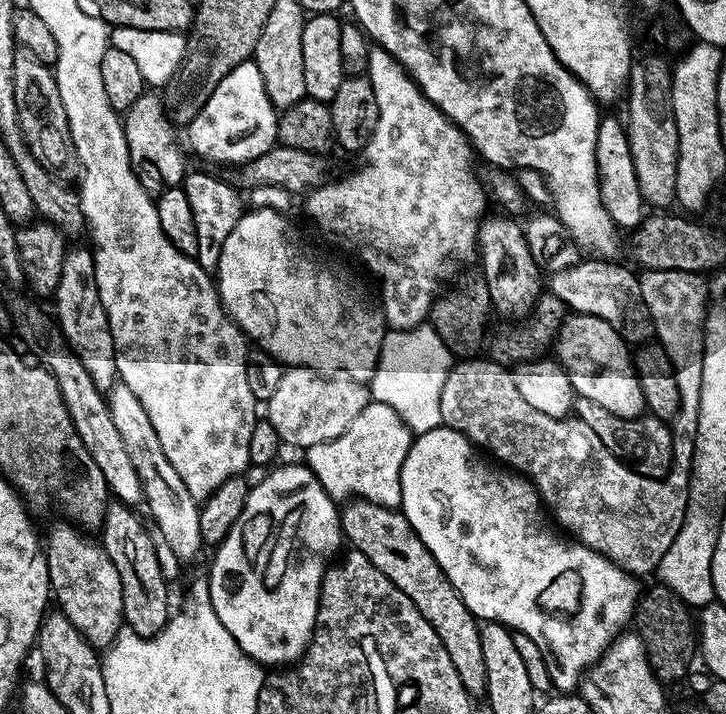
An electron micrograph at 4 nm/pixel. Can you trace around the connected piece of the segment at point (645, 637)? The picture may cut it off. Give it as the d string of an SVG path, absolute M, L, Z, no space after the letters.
M657 583L655 587L650 589L649 592L647 589L646 594L641 595L636 606L634 620L637 625L640 623L638 633L645 644L646 654L653 673L661 684L670 686L675 680L683 681L693 667L692 655L695 657L698 652L698 628L694 623L694 616L689 605L685 604L679 596L674 595L665 584Z

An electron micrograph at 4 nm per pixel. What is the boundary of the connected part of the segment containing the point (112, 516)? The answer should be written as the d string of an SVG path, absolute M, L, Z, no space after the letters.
M119 502L109 503L102 525L102 543L110 554L114 566L118 566L118 578L122 578L122 606L124 624L140 636L156 636L170 619L168 612L168 580L156 553L156 544L133 509Z

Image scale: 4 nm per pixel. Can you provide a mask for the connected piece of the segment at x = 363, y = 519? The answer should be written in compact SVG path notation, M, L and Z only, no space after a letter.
M353 498L340 508L340 531L345 541L352 540L351 547L355 551L366 554L366 558L418 606L422 618L436 628L442 646L446 646L446 654L450 654L450 662L454 662L464 689L473 698L483 697L488 683L486 662L482 660L481 625L438 566L434 554L426 550L403 511Z

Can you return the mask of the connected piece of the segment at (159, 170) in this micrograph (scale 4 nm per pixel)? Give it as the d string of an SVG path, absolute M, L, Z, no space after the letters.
M145 91L127 108L124 121L124 137L128 143L128 153L135 176L148 192L159 194L168 187L179 187L187 175L188 166L184 162L184 152L176 141L177 129L173 121L164 113L164 104L155 96L155 91Z

